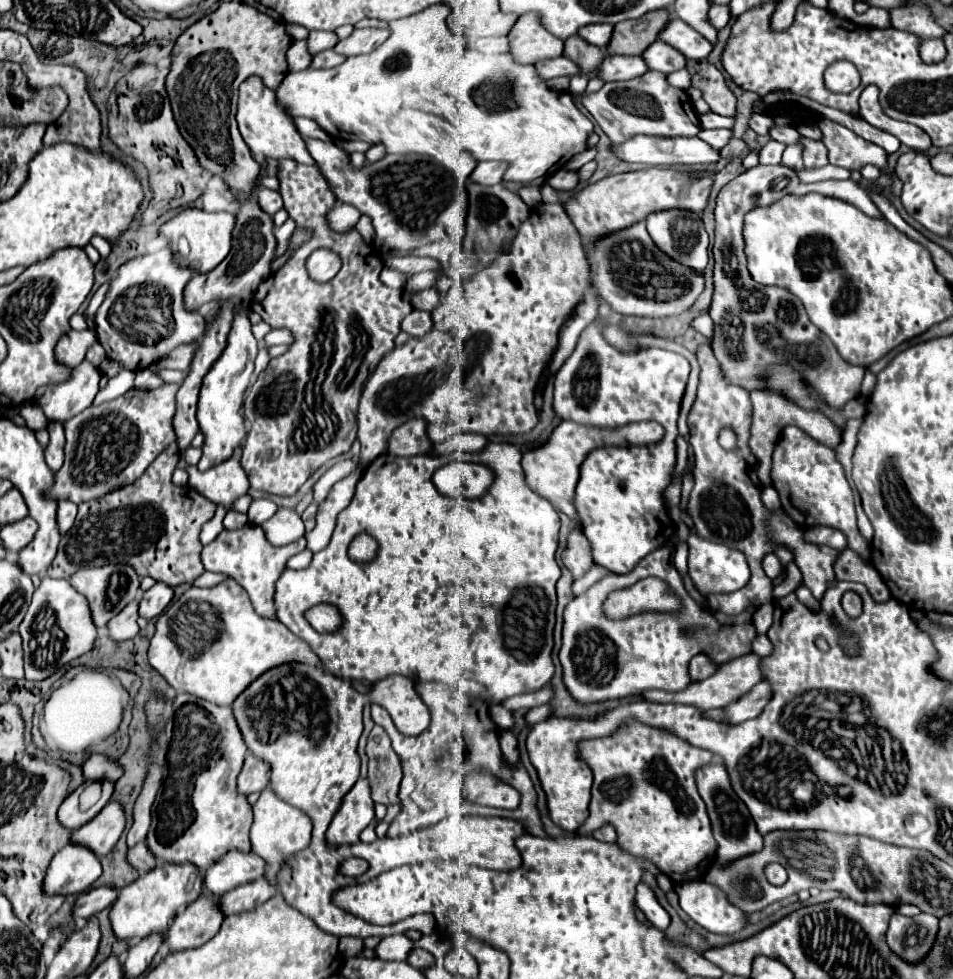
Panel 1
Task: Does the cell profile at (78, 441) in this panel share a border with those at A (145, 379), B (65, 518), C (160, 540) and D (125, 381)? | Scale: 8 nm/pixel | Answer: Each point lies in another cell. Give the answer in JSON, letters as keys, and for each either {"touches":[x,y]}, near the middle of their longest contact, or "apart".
{"A":{"touches":[148,389]},"B":{"touches":[69,500]},"C":{"touches":[145,470]},"D":{"touches":[113,399]}}

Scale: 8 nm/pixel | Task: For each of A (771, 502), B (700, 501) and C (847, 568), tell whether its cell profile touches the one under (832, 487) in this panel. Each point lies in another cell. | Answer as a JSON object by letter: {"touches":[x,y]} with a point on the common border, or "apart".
{"A":{"touches":[778,494]},"B":{"touches":[792,517]},"C":{"touches":[859,553]}}

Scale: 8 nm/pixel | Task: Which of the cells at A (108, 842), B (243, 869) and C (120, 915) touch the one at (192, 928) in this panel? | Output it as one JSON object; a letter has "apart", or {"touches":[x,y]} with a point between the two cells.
{"A":"apart","B":{"touches":[212,893]},"C":{"touches":[182,908]}}

